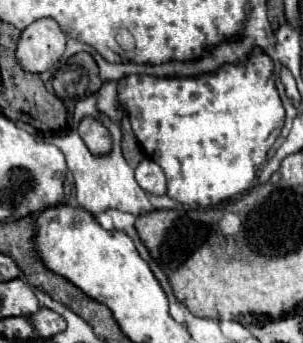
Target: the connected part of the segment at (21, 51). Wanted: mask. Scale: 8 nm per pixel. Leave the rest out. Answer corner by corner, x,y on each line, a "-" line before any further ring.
43,18
27,26
17,42
17,58
27,72
45,72
59,62
65,52
67,34
55,20

